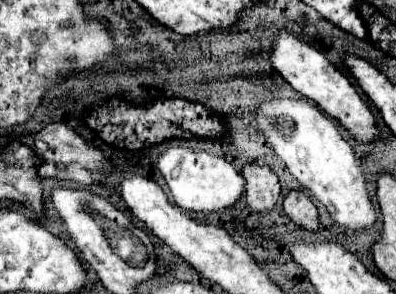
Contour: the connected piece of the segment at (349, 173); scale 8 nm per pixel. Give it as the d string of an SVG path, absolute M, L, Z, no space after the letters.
M275 98L265 104L257 114L257 124L273 146L275 154L285 162L291 176L321 202L329 216L347 230L365 232L375 220L375 206L369 198L365 178L355 160L353 148L341 136L333 118L325 116L317 106L303 100Z

